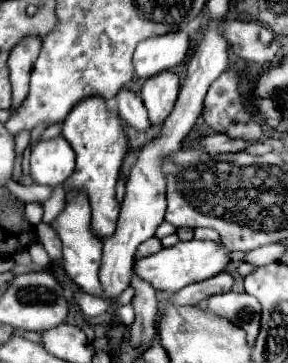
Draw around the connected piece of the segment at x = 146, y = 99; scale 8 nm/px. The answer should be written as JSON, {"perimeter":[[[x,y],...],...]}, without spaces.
{"perimeter":[[[160,72],[146,80],[142,86],[142,102],[148,110],[152,126],[160,126],[172,112],[176,96],[180,92],[180,80],[174,72]]]}

